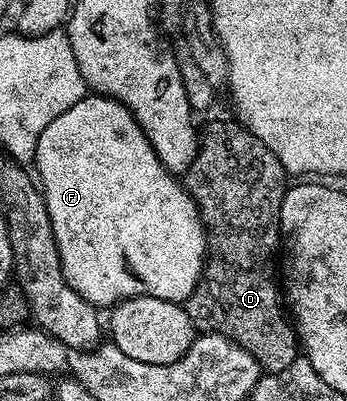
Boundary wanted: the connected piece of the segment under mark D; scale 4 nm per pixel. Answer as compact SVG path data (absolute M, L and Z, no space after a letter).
M233 122L214 123L201 132L198 152L184 176L184 191L198 207L198 218L206 229L207 246L206 265L198 288L186 298L184 306L199 332L231 339L258 362L263 372L273 373L288 369L292 361L300 358L298 333L284 310L284 303L278 300L280 283L274 280L274 250L280 247L278 211L286 195L288 173L264 141L247 131L241 122Z

